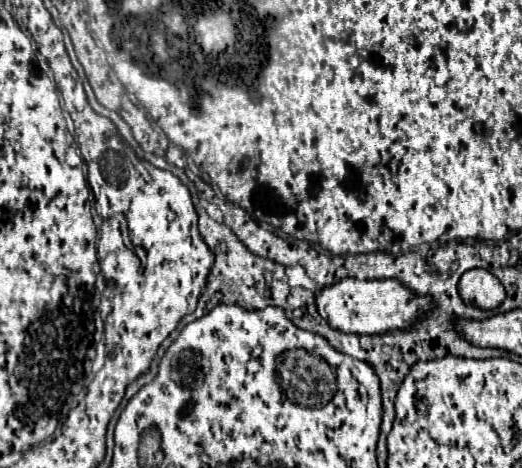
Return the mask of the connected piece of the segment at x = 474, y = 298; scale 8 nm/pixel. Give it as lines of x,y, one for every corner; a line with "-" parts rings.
467,270
459,280
459,294
465,304
495,310
505,300
503,284
487,270

